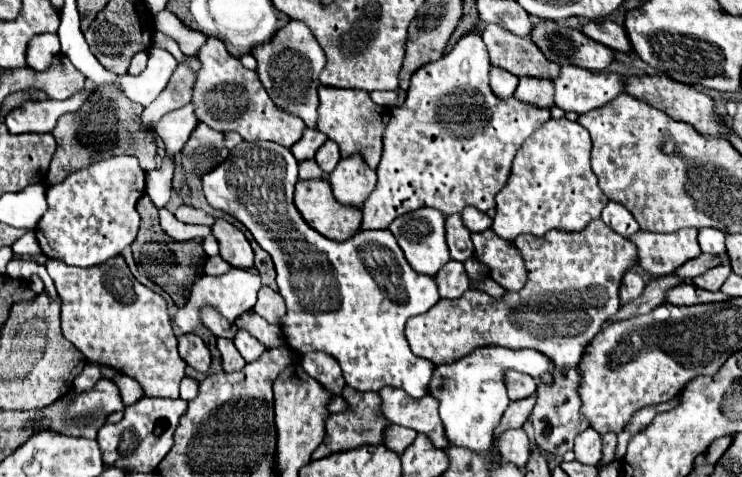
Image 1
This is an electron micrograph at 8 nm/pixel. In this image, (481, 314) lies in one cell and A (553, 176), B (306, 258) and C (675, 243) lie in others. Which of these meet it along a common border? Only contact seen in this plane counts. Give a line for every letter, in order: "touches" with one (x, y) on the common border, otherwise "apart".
A: touches (556, 229)
B: touches (407, 338)
C: touches (636, 251)

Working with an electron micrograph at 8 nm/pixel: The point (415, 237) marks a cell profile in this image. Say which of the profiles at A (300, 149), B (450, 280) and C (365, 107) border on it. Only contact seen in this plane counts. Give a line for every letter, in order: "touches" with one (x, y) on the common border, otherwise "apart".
A: apart
B: touches (441, 268)
C: apart

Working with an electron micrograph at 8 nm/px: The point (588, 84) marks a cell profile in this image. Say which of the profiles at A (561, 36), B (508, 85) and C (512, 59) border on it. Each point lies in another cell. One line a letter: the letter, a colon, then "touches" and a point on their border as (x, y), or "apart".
A: touches (583, 68)
B: apart
C: touches (558, 74)

